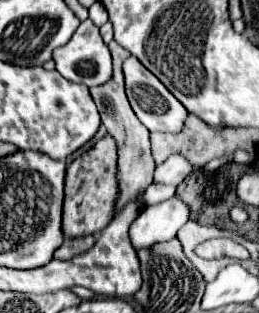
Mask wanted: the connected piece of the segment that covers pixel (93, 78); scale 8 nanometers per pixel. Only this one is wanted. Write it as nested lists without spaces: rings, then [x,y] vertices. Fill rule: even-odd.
[[[88,18],[84,20],[78,30],[72,34],[70,42],[56,48],[52,52],[52,58],[56,62],[56,70],[70,82],[78,82],[78,84],[86,84],[86,86],[100,86],[104,82],[108,82],[108,78],[112,78],[112,58],[108,52],[108,46],[104,44],[98,26]]]

